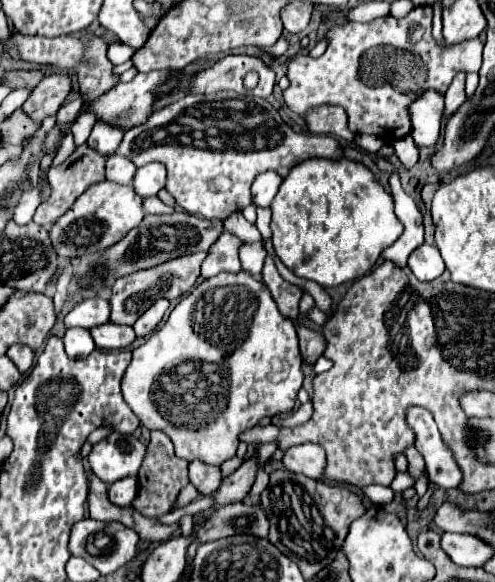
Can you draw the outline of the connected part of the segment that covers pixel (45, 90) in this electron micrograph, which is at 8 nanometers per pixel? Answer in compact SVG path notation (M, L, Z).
M49 74L45 76L31 92L31 96L23 104L23 112L41 122L47 116L55 116L63 106L65 98L71 92L71 76L69 74Z

